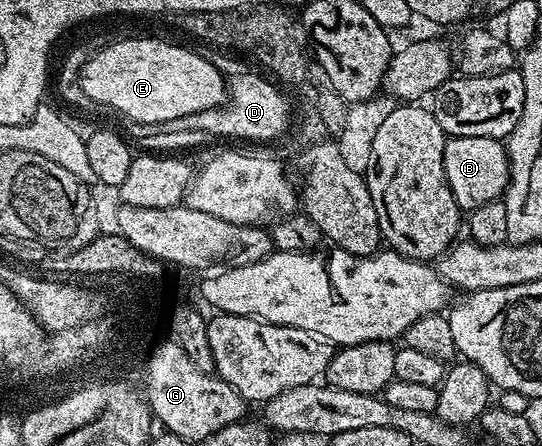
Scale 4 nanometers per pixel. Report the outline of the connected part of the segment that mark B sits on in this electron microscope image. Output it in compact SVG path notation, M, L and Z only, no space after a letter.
M451 136L445 141L443 170L457 207L472 210L504 197L505 188L509 184L509 153L500 140Z

